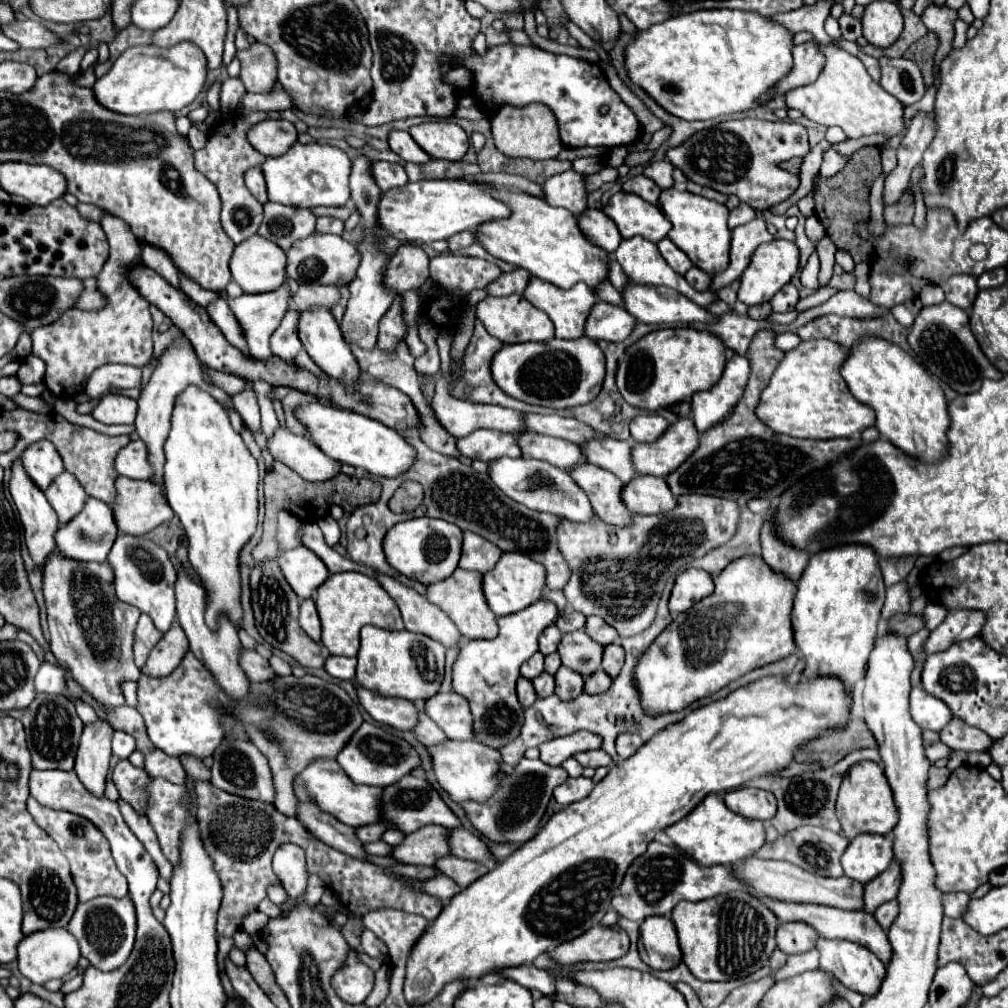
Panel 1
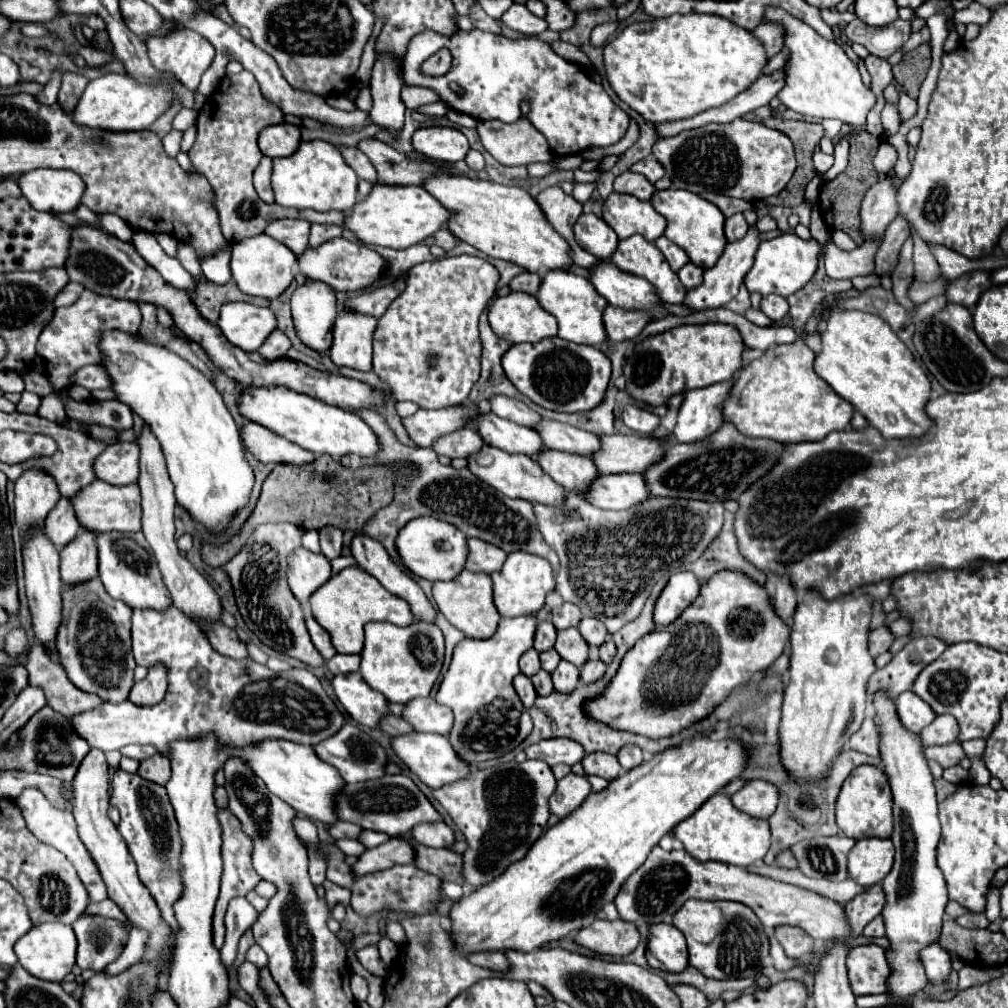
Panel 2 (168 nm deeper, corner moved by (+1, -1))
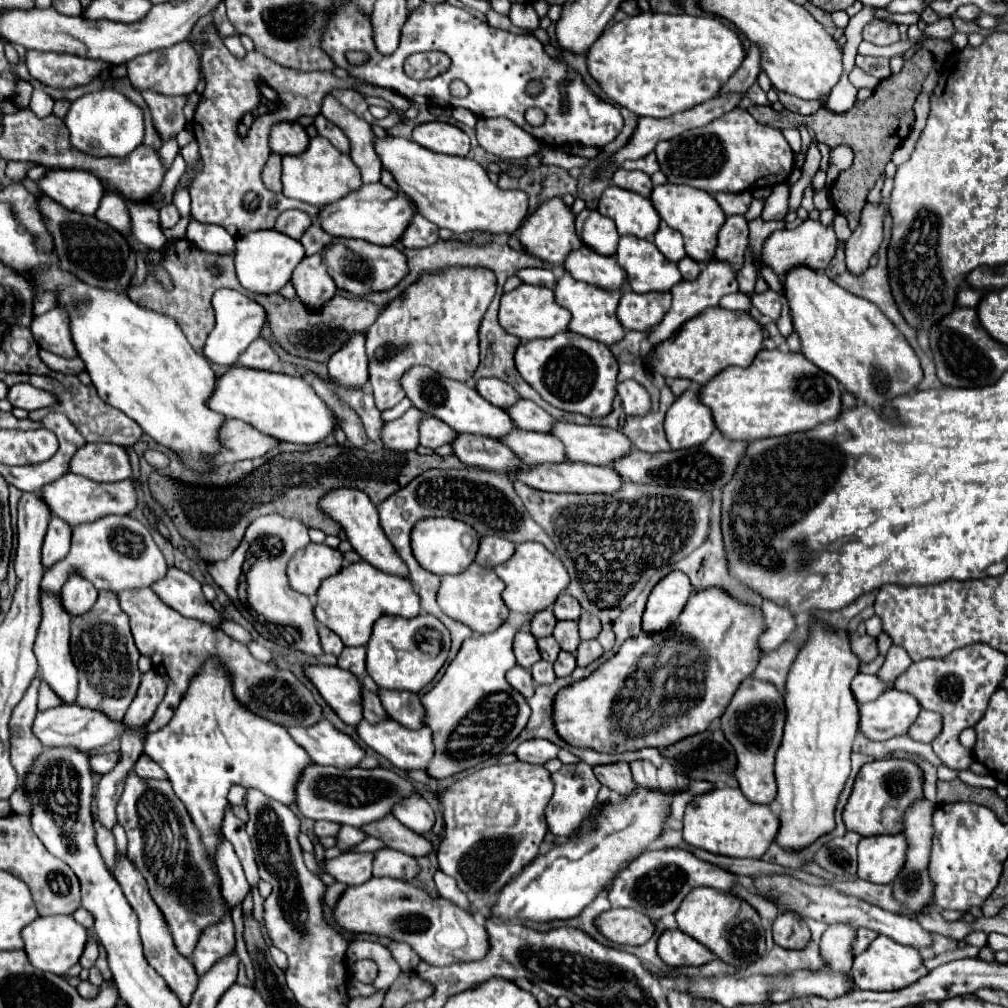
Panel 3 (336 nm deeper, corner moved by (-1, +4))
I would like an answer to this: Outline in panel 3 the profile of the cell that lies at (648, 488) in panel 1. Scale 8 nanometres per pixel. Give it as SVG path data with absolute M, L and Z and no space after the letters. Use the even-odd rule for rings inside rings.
M577 462L523 468L517 480L543 492L571 494L613 494L623 486L621 476L617 476L613 468L593 468L593 464Z

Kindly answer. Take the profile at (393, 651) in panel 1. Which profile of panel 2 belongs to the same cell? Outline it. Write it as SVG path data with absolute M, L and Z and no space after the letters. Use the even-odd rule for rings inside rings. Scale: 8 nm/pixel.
M415 621L407 627L393 623L367 623L365 647L361 651L361 675L367 685L387 697L391 703L405 703L415 697L427 697L443 665L443 633L433 623Z

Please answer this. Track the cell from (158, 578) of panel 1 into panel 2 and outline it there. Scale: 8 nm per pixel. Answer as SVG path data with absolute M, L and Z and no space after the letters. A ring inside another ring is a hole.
M99 533L95 541L99 579L113 599L121 599L133 609L165 609L171 603L169 591L155 565L155 555L143 533Z

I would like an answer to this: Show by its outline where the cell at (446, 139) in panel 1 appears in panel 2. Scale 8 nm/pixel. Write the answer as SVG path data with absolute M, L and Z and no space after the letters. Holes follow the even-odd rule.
M423 127L413 133L413 149L439 161L457 163L469 151L467 137L453 127Z

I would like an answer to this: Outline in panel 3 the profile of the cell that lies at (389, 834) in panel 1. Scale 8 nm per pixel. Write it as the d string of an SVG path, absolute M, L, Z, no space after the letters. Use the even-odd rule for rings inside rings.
M343 826L341 832L337 834L337 846L341 850L347 850L359 842L363 842L367 836L363 832L359 832L359 828L349 828L349 826Z

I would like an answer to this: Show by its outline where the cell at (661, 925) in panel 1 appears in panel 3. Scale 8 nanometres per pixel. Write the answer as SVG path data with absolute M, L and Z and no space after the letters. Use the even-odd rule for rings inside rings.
M665 930L657 942L657 954L667 966L673 968L701 966L715 958L709 950L705 950L705 946L697 944L697 940L685 936L681 930Z

